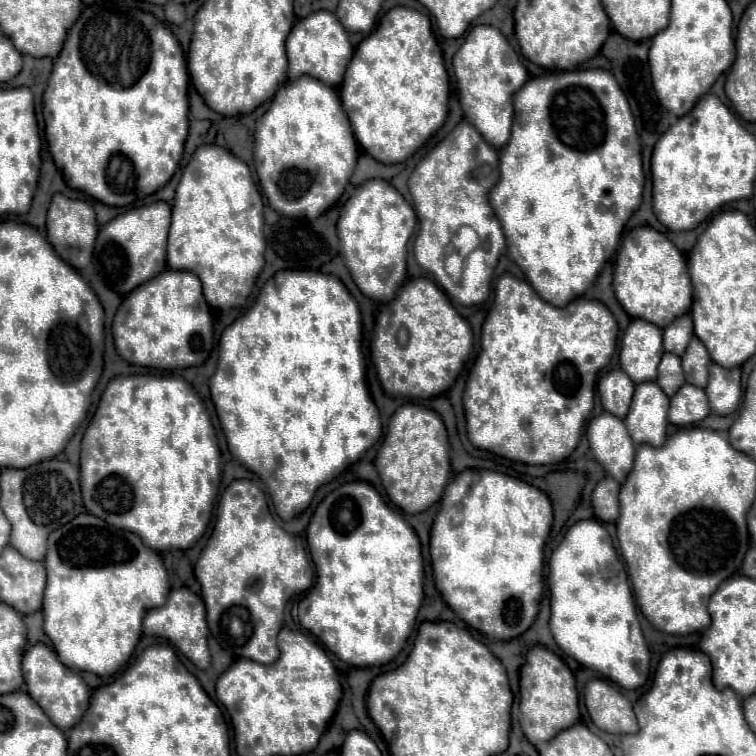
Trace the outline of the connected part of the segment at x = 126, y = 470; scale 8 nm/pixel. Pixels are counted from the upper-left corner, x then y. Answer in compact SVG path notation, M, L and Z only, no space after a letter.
M169 375L118 376L108 382L96 414L82 438L80 484L90 514L126 528L156 550L186 550L206 530L221 476L221 454L212 422L196 390L184 378Z

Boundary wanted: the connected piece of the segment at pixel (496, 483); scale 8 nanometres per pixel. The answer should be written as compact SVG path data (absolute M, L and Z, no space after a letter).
M487 469L456 474L430 532L435 585L448 606L494 640L524 634L540 610L544 542L552 520L552 504L536 486Z

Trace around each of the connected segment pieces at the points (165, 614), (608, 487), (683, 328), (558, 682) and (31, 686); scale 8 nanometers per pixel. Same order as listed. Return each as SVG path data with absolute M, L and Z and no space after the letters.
M174 588L164 606L152 608L146 614L146 618L144 618L144 634L146 636L160 636L160 638L170 640L198 668L208 668L210 666L208 624L206 624L204 602L202 602L202 598L198 594L194 594L188 588Z
M610 476L602 478L592 492L592 508L598 522L616 522L618 520L618 492L620 484L610 480Z
M688 314L680 316L678 320L674 320L674 324L664 328L664 350L672 352L676 356L682 356L692 334L694 334L694 330L692 330L690 316Z
M534 646L520 670L520 712L522 730L532 744L536 740L552 740L558 732L570 728L580 718L574 674L554 652L544 646Z
M46 644L30 646L24 654L24 660L22 660L22 672L24 672L28 694L38 702L38 706L46 712L46 716L58 728L68 730L68 728L72 728L74 724L80 722L80 718L84 716L84 712L88 708L88 700L90 700L88 686L78 672L66 668L58 660L58 656L52 648L48 648Z

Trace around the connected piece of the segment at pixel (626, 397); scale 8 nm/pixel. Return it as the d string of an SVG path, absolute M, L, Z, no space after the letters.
M612 370L604 374L598 382L600 400L606 412L624 418L634 394L634 382L622 370Z

